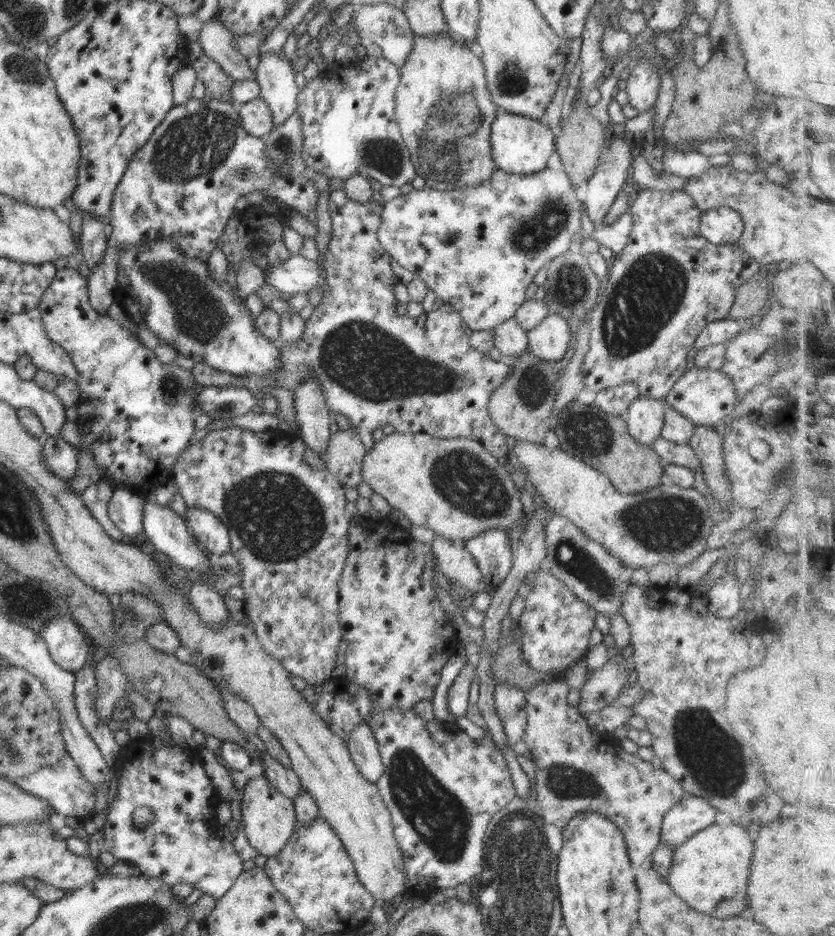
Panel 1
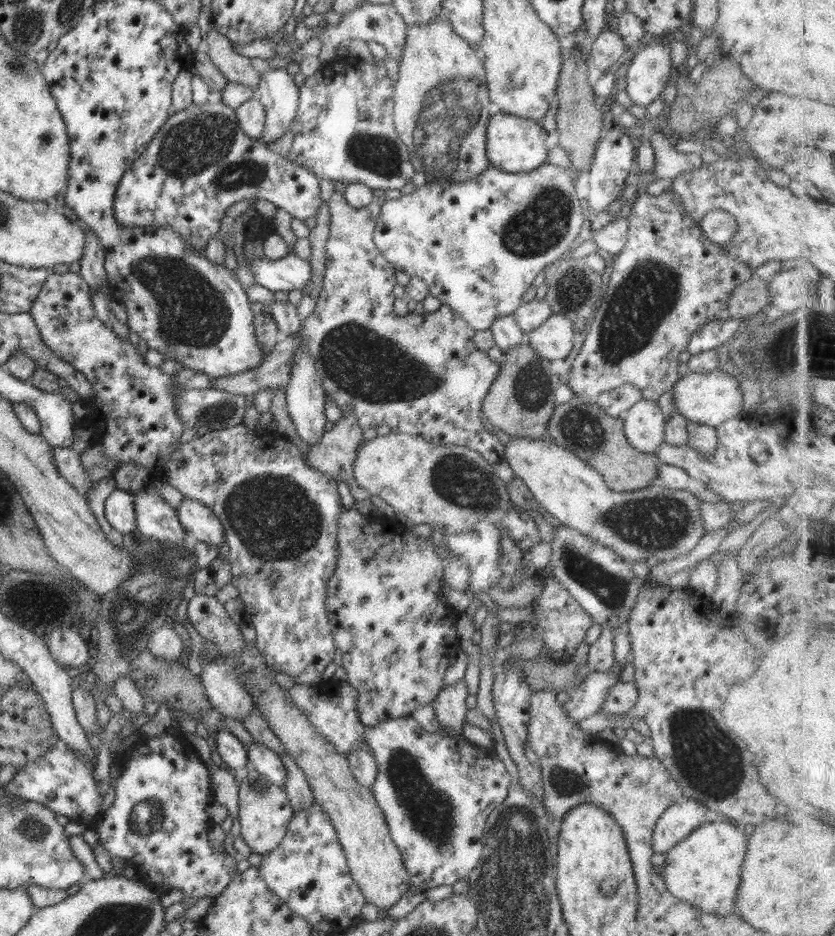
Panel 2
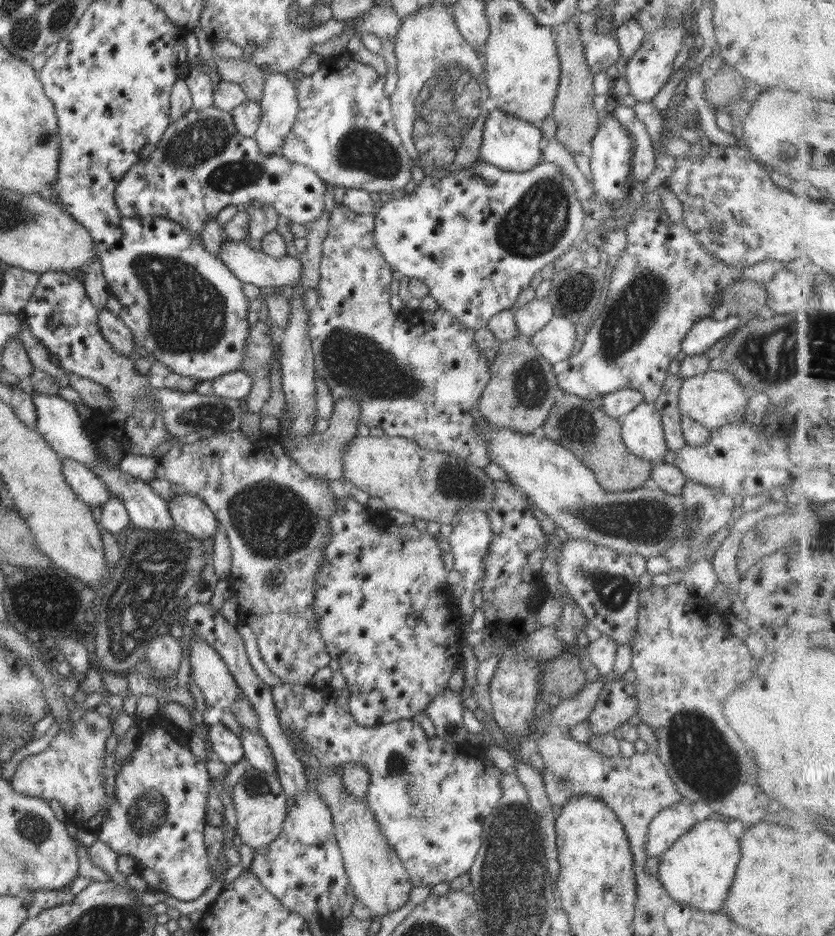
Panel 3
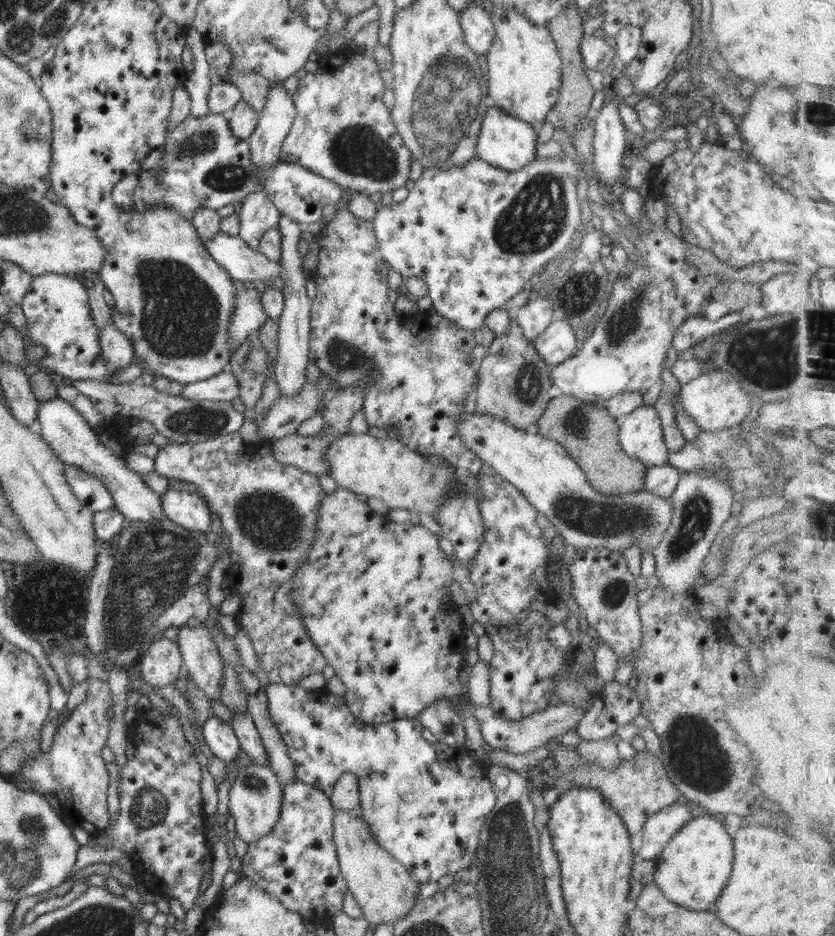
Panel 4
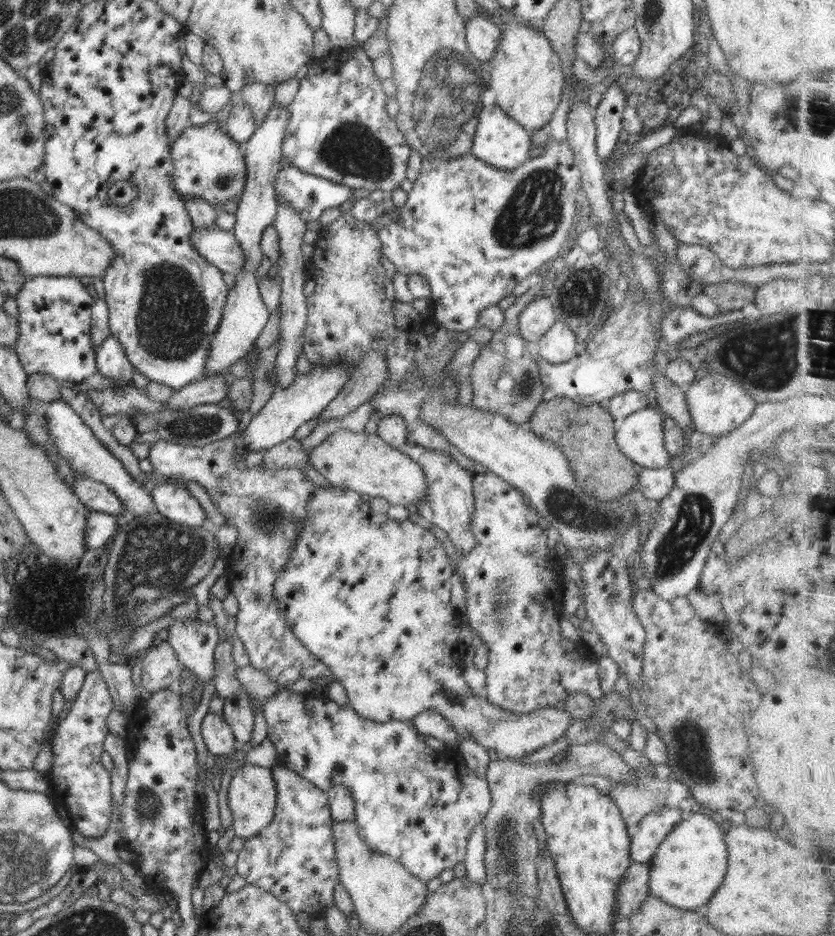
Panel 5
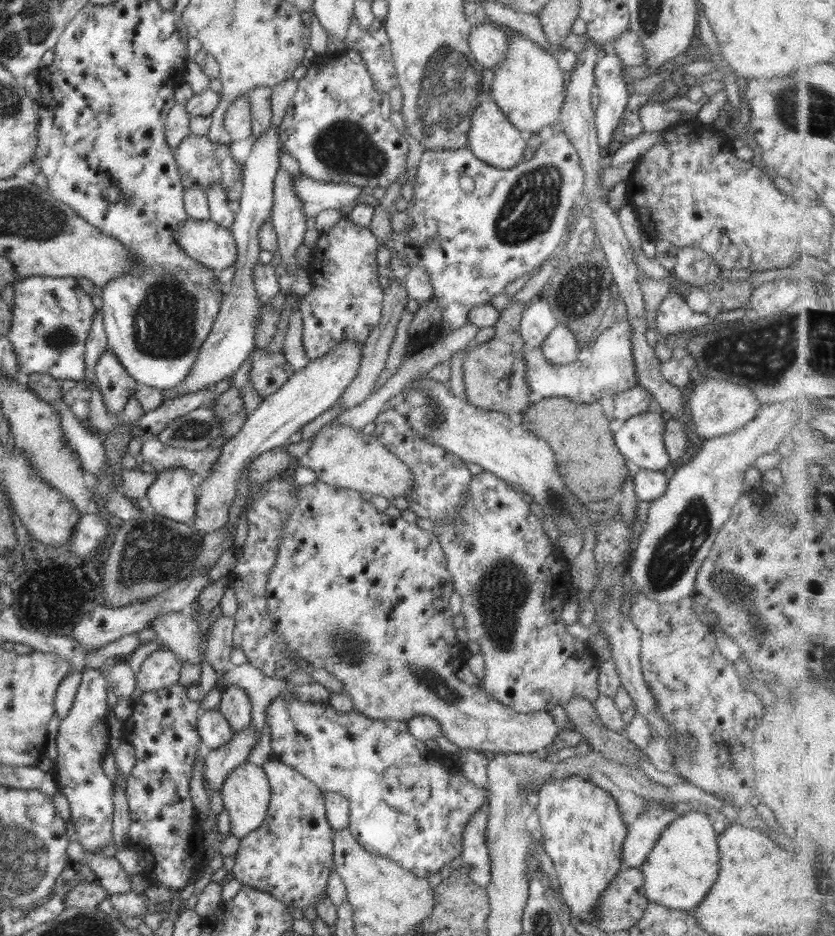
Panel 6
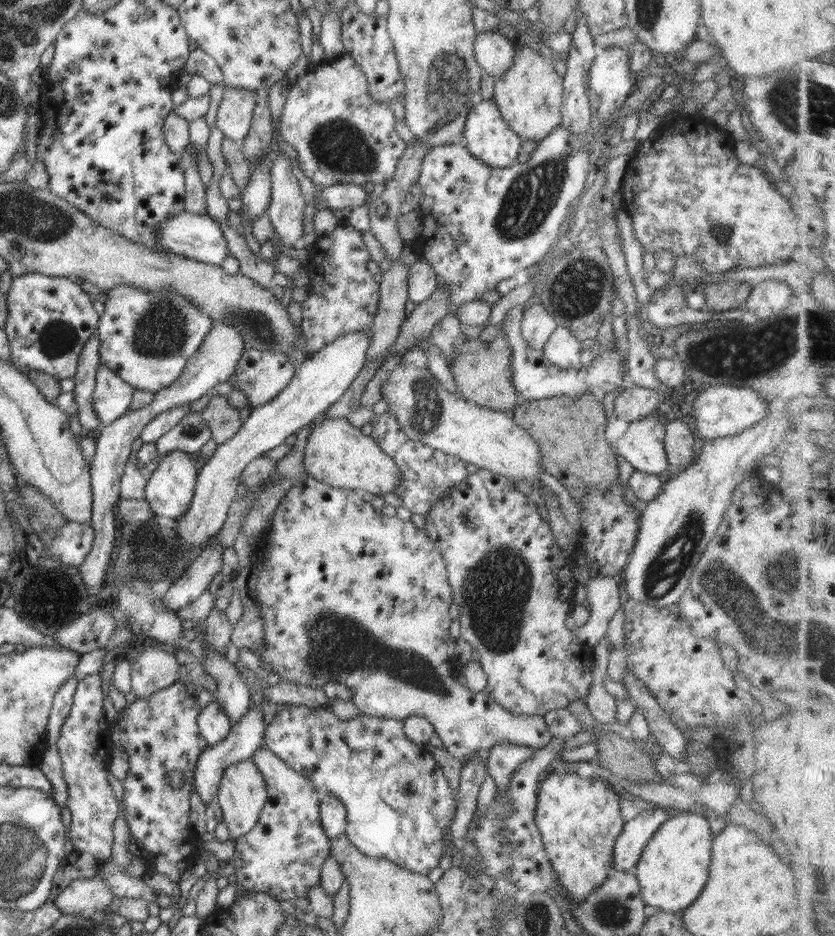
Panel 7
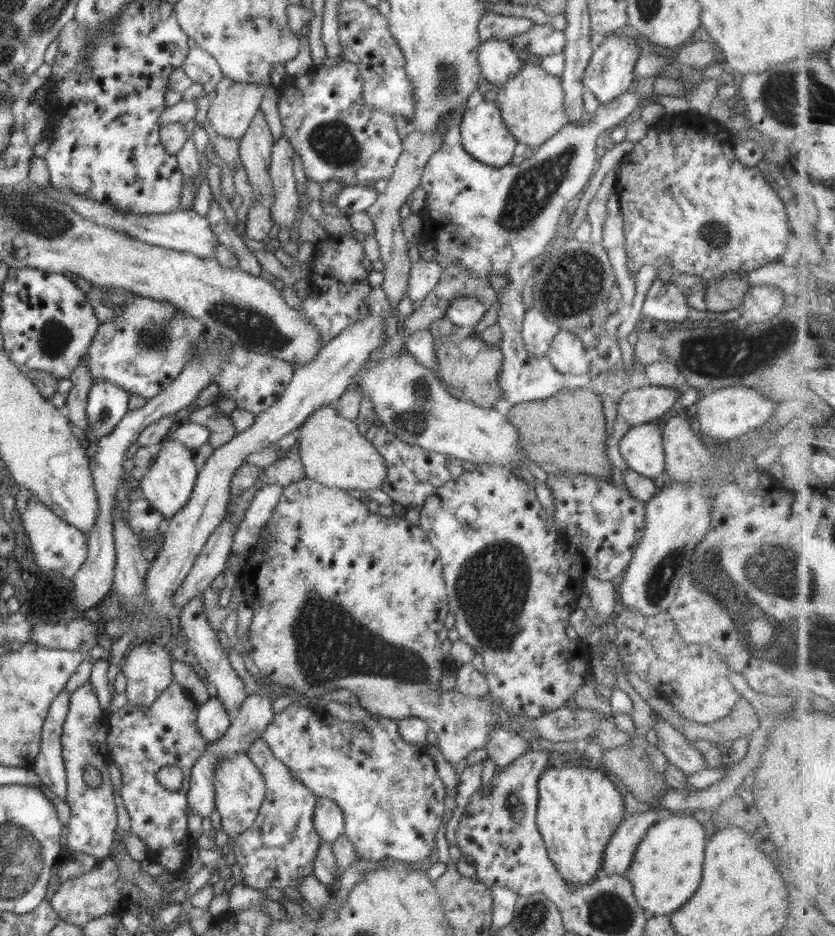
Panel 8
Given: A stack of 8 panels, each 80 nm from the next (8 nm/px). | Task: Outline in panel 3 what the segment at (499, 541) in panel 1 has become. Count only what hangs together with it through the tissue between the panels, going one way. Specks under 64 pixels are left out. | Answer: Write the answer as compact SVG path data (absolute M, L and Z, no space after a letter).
M481 510L460 511L452 524L440 525L439 537L450 543L451 553L454 557L453 569L462 574L465 583L465 591L460 598L458 616L469 617L475 611L472 604L472 595L474 592L481 590L484 578L484 559L489 553L490 541L492 540L490 521L488 521L487 514Z

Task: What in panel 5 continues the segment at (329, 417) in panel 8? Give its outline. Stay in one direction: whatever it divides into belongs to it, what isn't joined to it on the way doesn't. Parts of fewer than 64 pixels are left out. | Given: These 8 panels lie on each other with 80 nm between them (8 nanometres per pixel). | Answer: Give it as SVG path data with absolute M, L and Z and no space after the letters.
M337 429L309 454L309 464L329 484L343 489L352 489L358 494L385 498L390 505L418 506L427 495L427 480L422 467L404 452L392 448L376 432L355 433Z

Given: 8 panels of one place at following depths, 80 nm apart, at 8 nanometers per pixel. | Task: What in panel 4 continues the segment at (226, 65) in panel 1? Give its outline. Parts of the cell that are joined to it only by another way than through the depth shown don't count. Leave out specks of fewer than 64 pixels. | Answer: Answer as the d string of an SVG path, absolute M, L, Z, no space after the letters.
M229 66L224 80L234 83L241 92L241 99L247 102L256 112L262 112L265 107L271 82L264 75L251 70L239 72Z

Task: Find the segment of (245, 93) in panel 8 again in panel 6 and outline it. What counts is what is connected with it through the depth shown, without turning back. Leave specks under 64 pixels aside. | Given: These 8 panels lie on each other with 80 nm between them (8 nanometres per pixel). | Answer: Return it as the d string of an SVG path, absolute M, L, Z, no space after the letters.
M245 95L237 96L226 109L223 125L232 141L248 138L252 134L251 106Z

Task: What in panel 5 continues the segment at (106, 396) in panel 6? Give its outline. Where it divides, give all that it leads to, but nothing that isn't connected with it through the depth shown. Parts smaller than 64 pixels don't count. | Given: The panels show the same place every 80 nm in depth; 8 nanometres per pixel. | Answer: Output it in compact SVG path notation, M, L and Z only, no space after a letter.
M111 334L95 352L96 367L102 376L114 380L115 386L133 382L134 368L124 352L124 347Z

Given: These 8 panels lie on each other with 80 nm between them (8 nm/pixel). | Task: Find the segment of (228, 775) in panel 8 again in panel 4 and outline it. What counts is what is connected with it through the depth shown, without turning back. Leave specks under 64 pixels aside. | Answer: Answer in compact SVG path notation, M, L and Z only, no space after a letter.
M252 764L238 770L238 777L230 788L228 804L237 836L248 845L264 838L280 818L283 793L282 784L269 767Z

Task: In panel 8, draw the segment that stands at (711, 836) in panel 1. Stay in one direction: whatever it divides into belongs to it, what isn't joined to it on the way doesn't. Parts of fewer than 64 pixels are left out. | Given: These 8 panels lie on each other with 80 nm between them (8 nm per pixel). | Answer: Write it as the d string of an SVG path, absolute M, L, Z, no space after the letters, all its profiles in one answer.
M690 813L664 814L641 838L625 877L632 883L639 907L655 915L678 910L696 892L706 858L706 831Z

